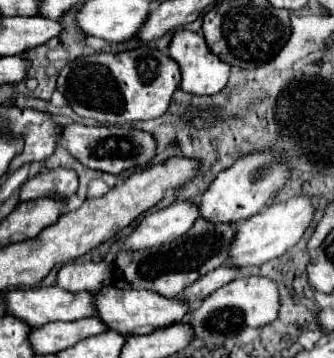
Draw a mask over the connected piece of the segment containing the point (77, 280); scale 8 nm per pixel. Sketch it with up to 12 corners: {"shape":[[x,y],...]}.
{"shape":[[68,263],[58,271],[66,291],[100,291],[112,263]]}

